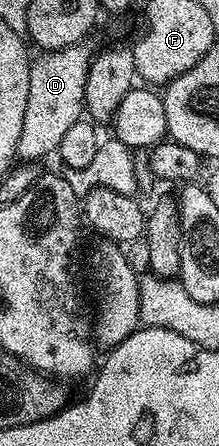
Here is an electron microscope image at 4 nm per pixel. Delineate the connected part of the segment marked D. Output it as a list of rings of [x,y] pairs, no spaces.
[[[85,46],[65,47],[59,51],[45,52],[42,60],[35,62],[30,68],[30,89],[28,105],[24,115],[24,129],[20,131],[20,141],[18,142],[17,158],[22,161],[38,161],[45,155],[53,156],[57,152],[60,141],[64,133],[77,119],[83,118],[86,78],[89,75],[90,64],[92,60],[91,52],[85,51]]]

